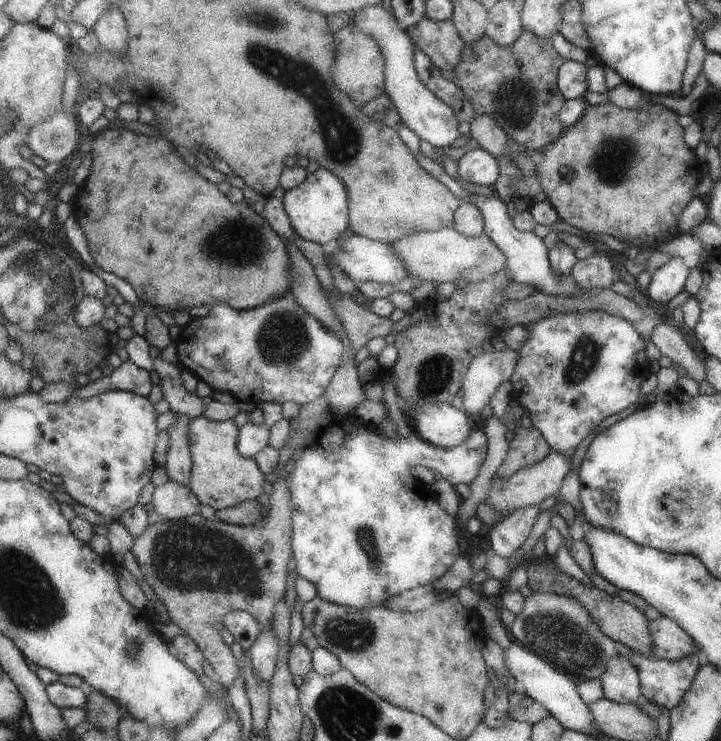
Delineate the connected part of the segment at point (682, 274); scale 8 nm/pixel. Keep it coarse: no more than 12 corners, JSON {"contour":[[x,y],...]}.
{"contour":[[682,257],[658,268],[643,292],[666,305],[691,271]]}

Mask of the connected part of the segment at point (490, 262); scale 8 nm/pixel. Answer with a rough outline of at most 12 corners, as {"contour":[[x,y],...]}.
{"contour":[[453,226],[391,246],[418,281],[484,280],[506,256]]}

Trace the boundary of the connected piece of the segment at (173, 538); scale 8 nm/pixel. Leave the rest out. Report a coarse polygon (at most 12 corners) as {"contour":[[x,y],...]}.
{"contour":[[290,474],[263,527],[202,513],[149,524],[132,552],[216,682],[240,676],[225,618],[261,630],[293,554]]}

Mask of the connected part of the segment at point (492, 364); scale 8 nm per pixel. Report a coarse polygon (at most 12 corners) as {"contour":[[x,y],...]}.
{"contour":[[520,353],[476,355],[463,376],[462,410],[480,414],[511,380]]}

